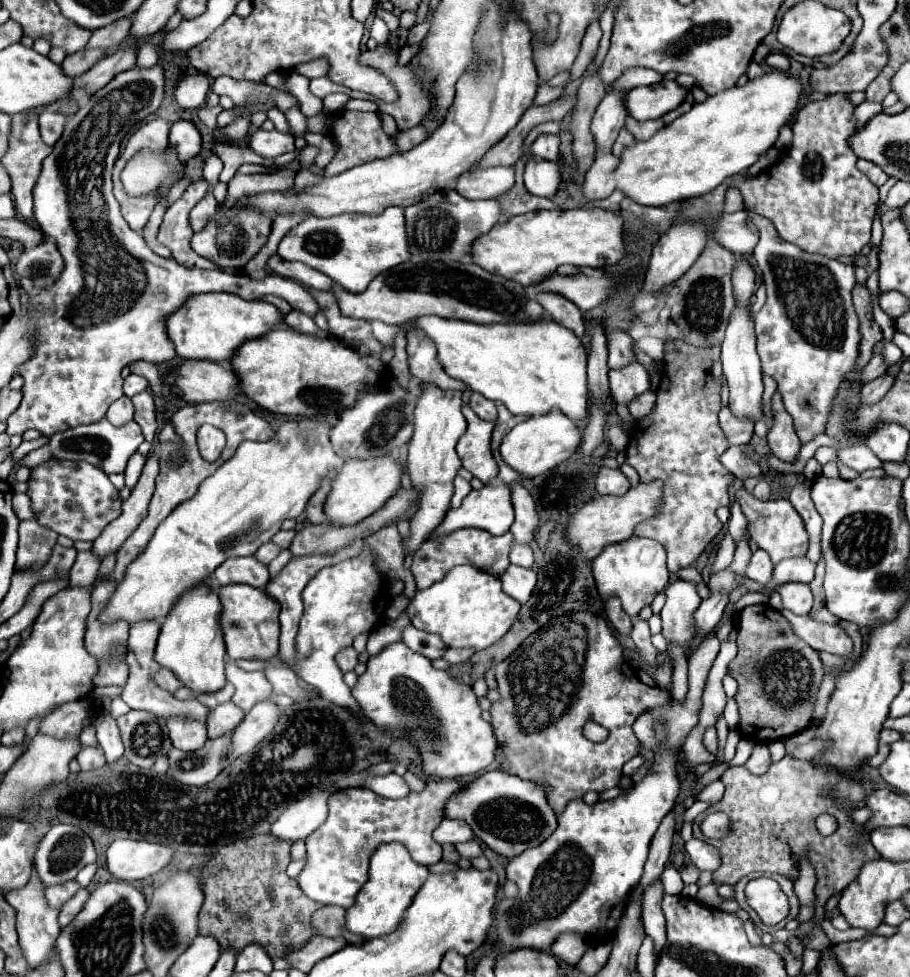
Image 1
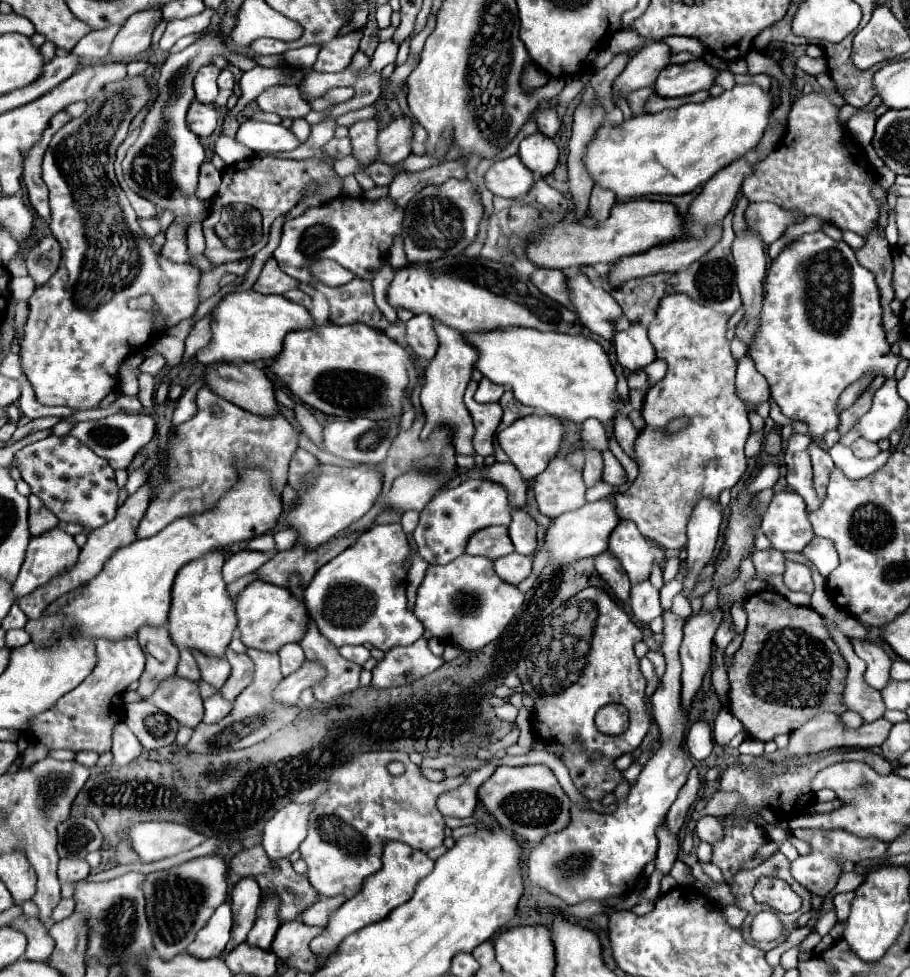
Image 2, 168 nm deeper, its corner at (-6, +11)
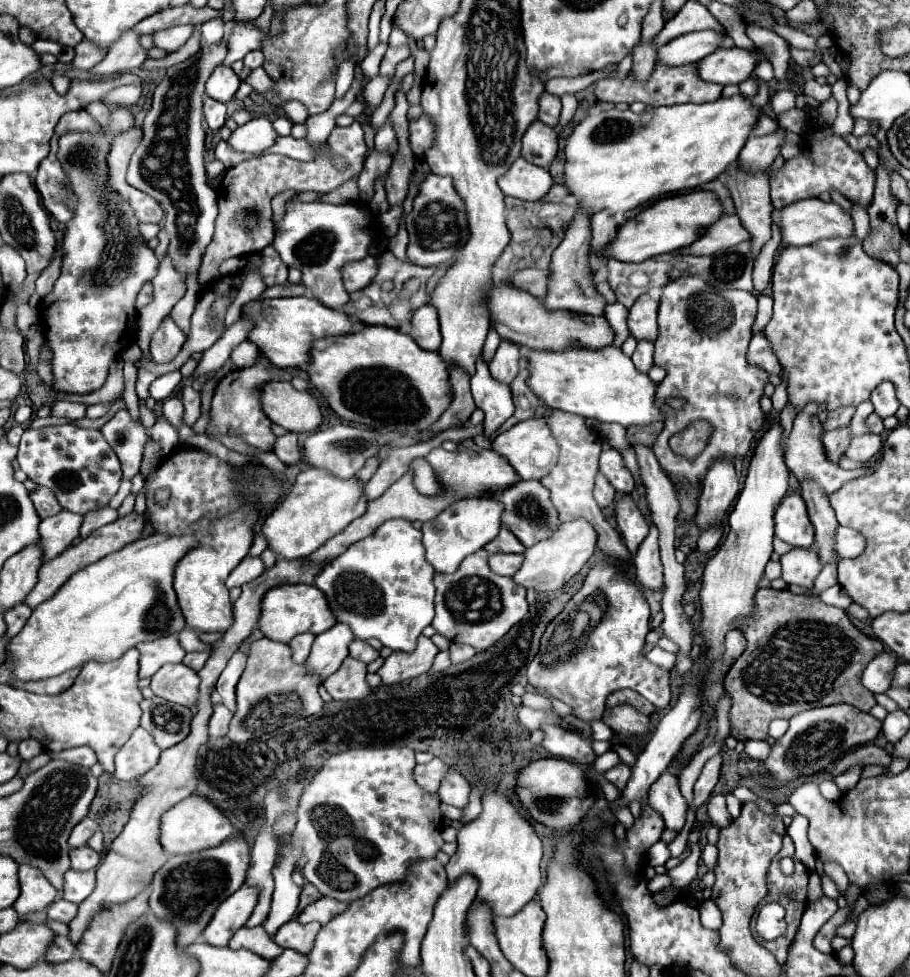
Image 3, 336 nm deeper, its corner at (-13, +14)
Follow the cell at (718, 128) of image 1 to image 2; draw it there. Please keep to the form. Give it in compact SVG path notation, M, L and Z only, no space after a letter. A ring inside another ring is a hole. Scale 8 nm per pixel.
M736 84L732 90L724 90L720 96L710 96L704 102L684 104L660 114L630 118L620 126L602 124L586 150L584 164L588 172L592 172L590 176L594 178L594 182L602 188L610 188L618 198L640 198L648 194L688 194L694 188L706 184L716 172L720 172L734 160L756 150L766 132L772 102L774 94L770 90L760 90L758 84Z

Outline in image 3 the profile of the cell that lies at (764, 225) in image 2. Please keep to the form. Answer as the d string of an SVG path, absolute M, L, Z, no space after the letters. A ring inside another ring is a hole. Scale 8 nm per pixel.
M803 199L793 205L787 205L773 213L773 221L777 221L783 229L783 243L789 245L811 245L819 239L831 239L831 237L851 237L853 235L853 219L851 215L839 207L837 203L821 201L821 199Z

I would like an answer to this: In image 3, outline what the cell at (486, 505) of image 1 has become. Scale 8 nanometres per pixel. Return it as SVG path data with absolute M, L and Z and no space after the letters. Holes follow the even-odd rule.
M465 497L451 503L441 515L423 523L423 547L425 559L435 573L455 573L467 555L483 549L501 529L503 503L489 497Z

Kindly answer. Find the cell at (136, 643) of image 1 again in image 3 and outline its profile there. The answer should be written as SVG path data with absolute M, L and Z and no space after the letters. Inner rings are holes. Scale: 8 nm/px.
M159 637L155 641L139 643L137 651L141 653L139 677L153 677L159 667L168 663L181 663L185 657L177 637Z

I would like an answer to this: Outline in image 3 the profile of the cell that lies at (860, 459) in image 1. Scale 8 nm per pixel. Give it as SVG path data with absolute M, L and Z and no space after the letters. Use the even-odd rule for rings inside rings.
M861 435L861 437L853 437L849 447L845 449L845 457L853 459L853 461L861 461L867 463L871 461L881 449L881 437L879 435Z

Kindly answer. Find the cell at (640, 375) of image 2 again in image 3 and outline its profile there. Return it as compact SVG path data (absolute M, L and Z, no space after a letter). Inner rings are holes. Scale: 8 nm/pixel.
M639 341L631 359L639 371L647 373L653 365L653 341Z

